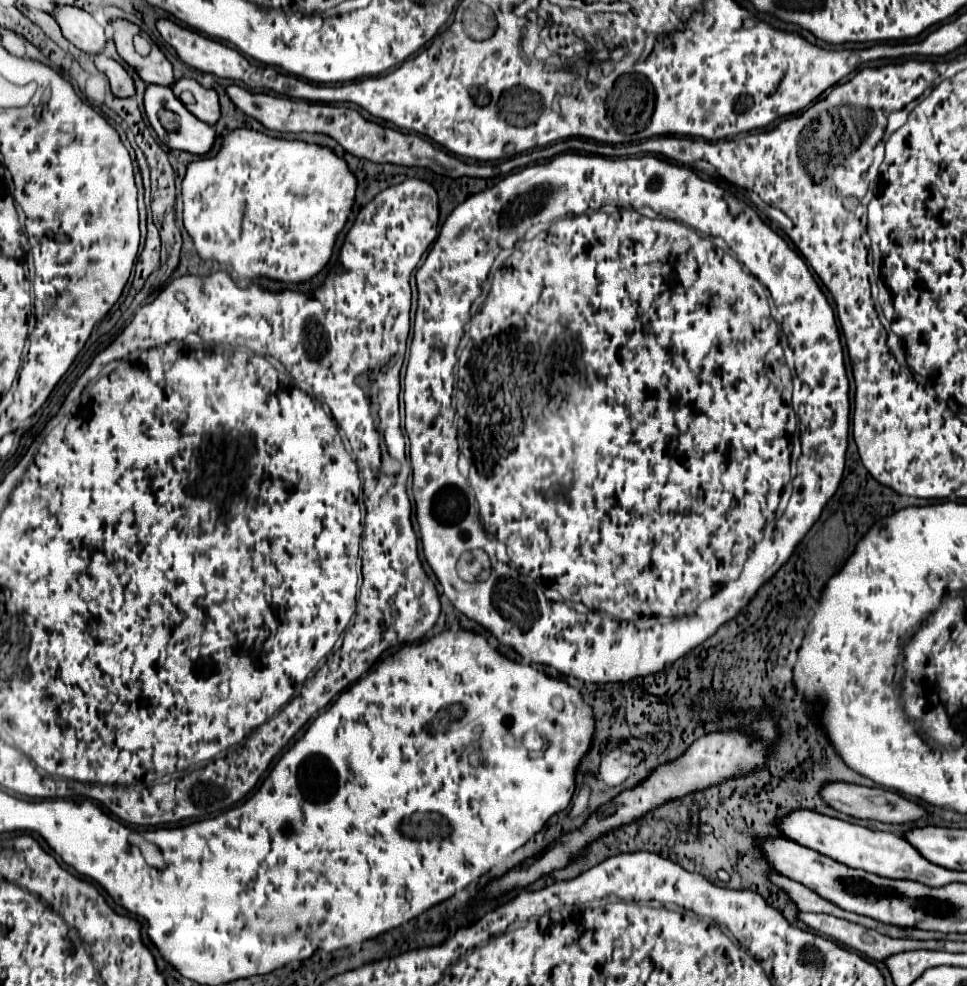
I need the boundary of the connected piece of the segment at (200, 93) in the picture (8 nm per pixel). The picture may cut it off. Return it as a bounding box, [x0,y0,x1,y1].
[170,79,220,125]

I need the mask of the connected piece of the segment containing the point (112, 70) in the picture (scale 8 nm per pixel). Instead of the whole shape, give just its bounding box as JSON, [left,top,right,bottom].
[94,53,134,97]

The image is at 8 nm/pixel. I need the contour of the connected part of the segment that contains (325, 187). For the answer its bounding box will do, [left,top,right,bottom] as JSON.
[182,127,356,285]

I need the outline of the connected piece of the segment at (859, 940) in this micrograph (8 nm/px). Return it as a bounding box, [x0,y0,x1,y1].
[800,913,918,961]

